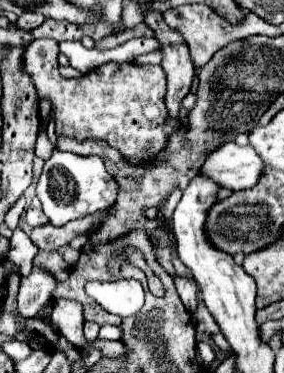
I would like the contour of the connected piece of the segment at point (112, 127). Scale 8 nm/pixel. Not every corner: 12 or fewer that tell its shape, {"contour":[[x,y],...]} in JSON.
{"contour":[[58,42],[22,62],[56,106],[56,134],[154,158],[166,120],[162,66],[108,62],[58,72]]}

